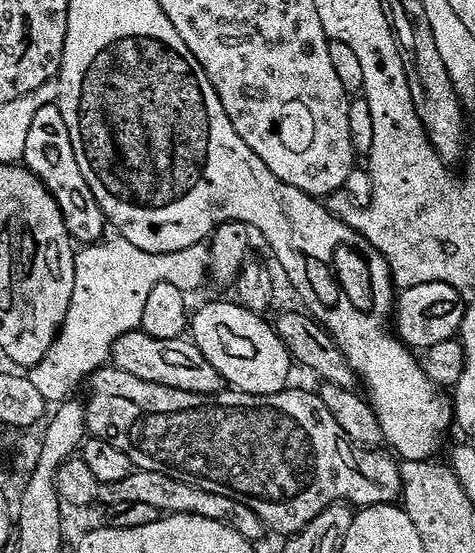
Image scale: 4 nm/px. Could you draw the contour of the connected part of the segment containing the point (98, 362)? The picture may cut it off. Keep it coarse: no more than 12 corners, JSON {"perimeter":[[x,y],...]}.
{"perimeter":[[118,236],[75,256],[73,296],[30,367],[48,404],[139,329],[164,282],[202,284],[203,244],[160,254]]}

